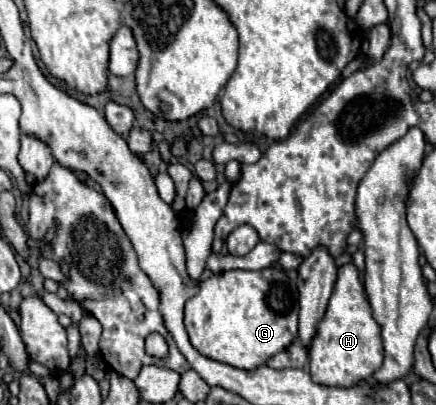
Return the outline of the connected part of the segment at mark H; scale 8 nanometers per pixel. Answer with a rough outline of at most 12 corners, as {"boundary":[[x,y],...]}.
{"boundary":[[355,264],[309,344],[311,378],[349,388],[383,364]]}

